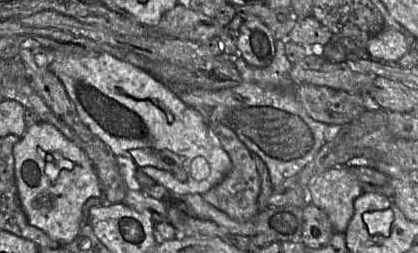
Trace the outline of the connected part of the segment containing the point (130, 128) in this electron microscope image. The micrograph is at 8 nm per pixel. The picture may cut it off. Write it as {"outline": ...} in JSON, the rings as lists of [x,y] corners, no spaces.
{"outline":[[[32,39],[22,43],[21,48],[30,49],[37,65],[47,67],[58,77],[81,121],[105,143],[115,157],[129,159],[137,170],[146,173],[167,190],[179,194],[203,195],[220,183],[231,170],[232,163],[228,154],[202,115],[144,70],[108,53],[72,55],[42,47]]]}

